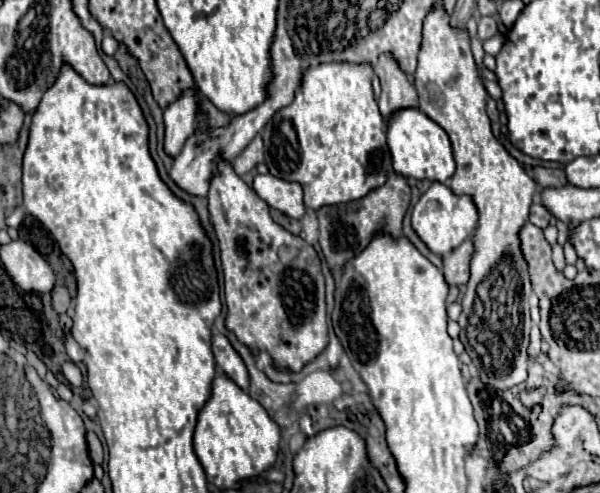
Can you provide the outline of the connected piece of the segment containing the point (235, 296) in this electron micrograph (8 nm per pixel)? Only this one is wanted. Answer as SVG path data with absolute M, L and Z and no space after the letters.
M218 162L218 174L210 182L208 210L220 240L228 306L226 326L254 352L266 350L278 366L300 370L328 344L324 276L318 252L270 218L268 204L234 174L230 162Z

